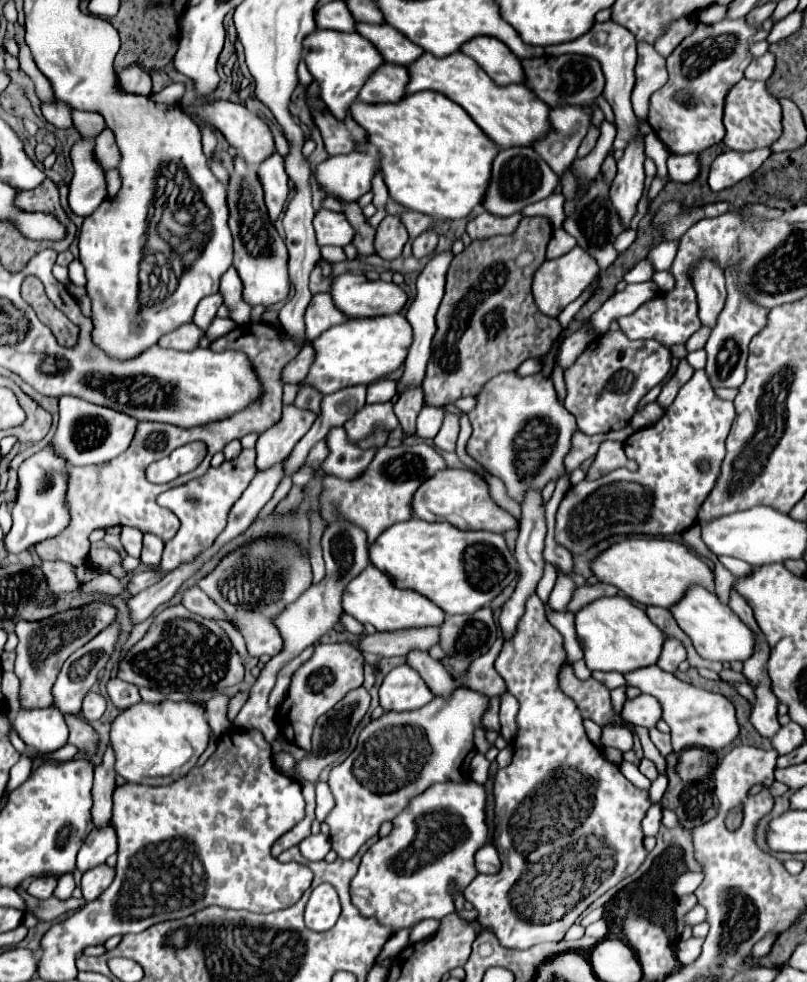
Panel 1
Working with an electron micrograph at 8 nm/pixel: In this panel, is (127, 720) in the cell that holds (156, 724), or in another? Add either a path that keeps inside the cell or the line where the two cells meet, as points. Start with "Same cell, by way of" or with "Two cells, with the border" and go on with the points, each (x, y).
Same cell, by way of (129, 728)

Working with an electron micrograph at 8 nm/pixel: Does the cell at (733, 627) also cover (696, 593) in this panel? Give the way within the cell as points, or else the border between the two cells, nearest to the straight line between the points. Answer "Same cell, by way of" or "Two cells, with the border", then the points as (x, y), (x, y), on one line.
Same cell, by way of (717, 612)

